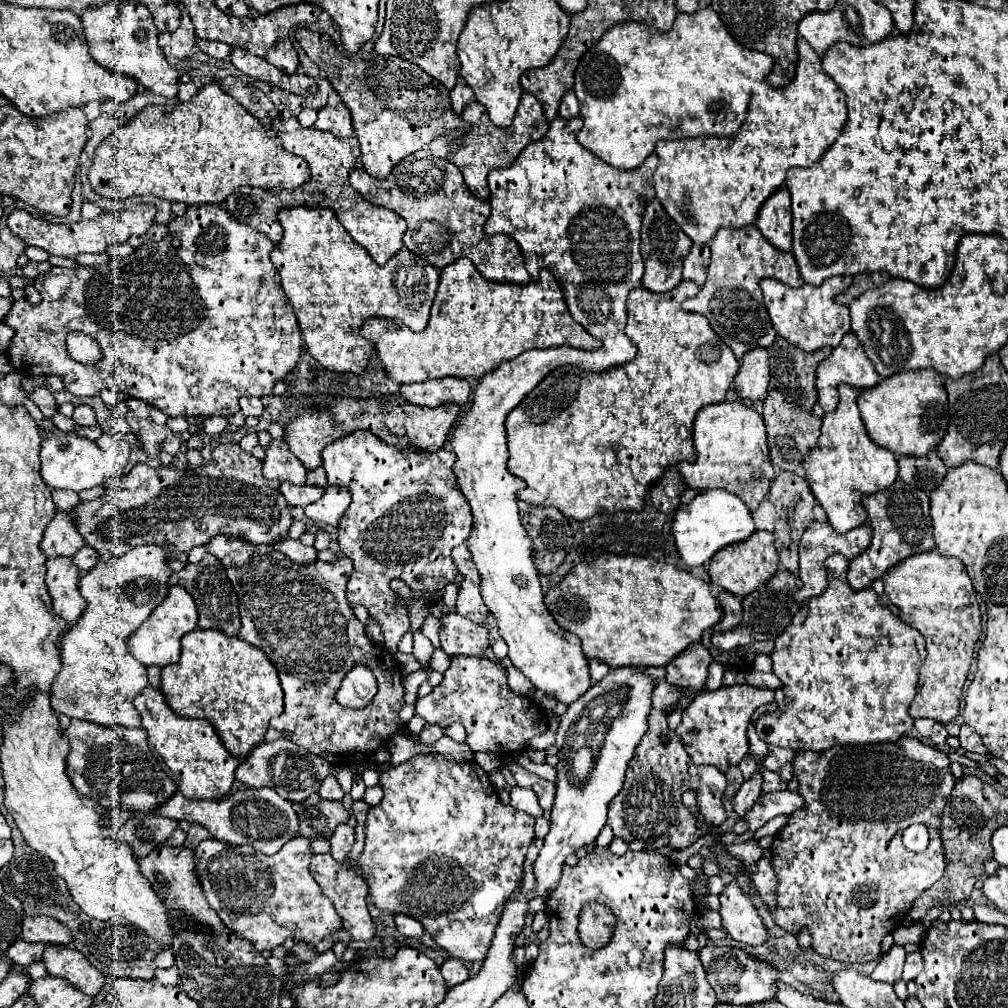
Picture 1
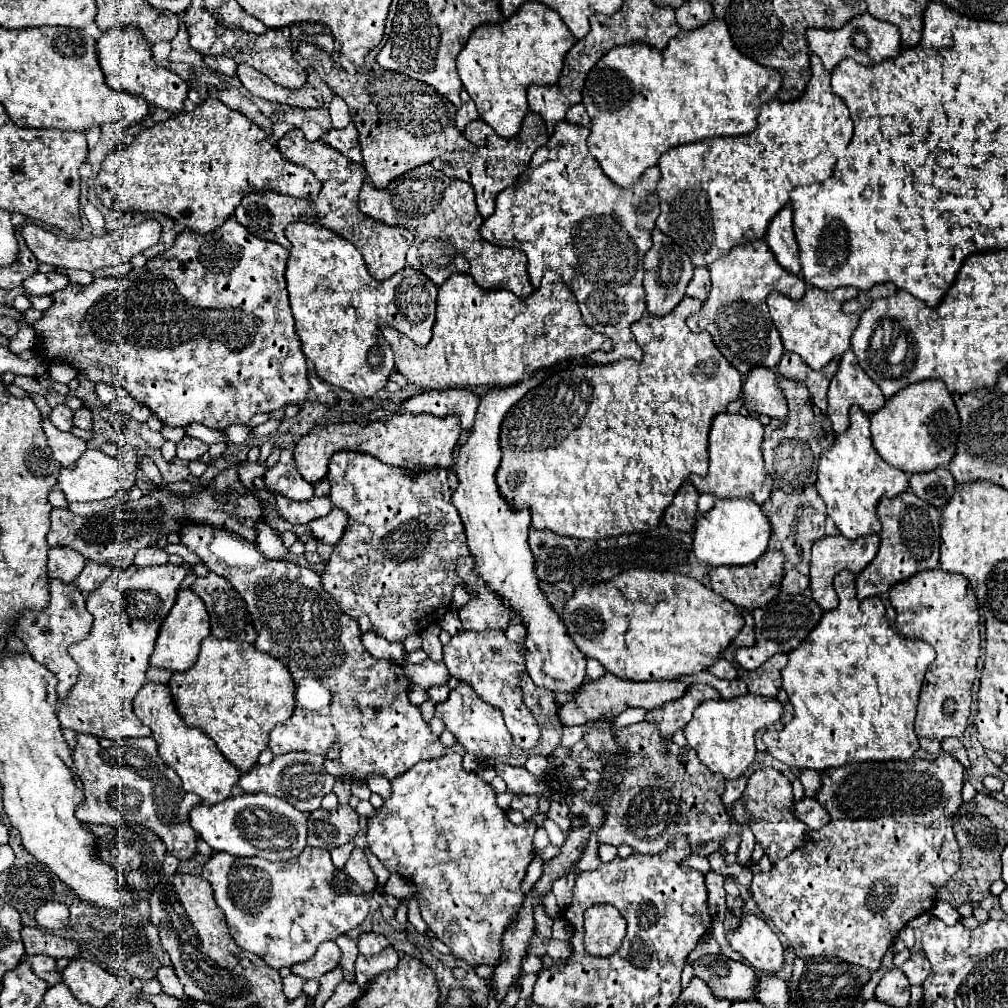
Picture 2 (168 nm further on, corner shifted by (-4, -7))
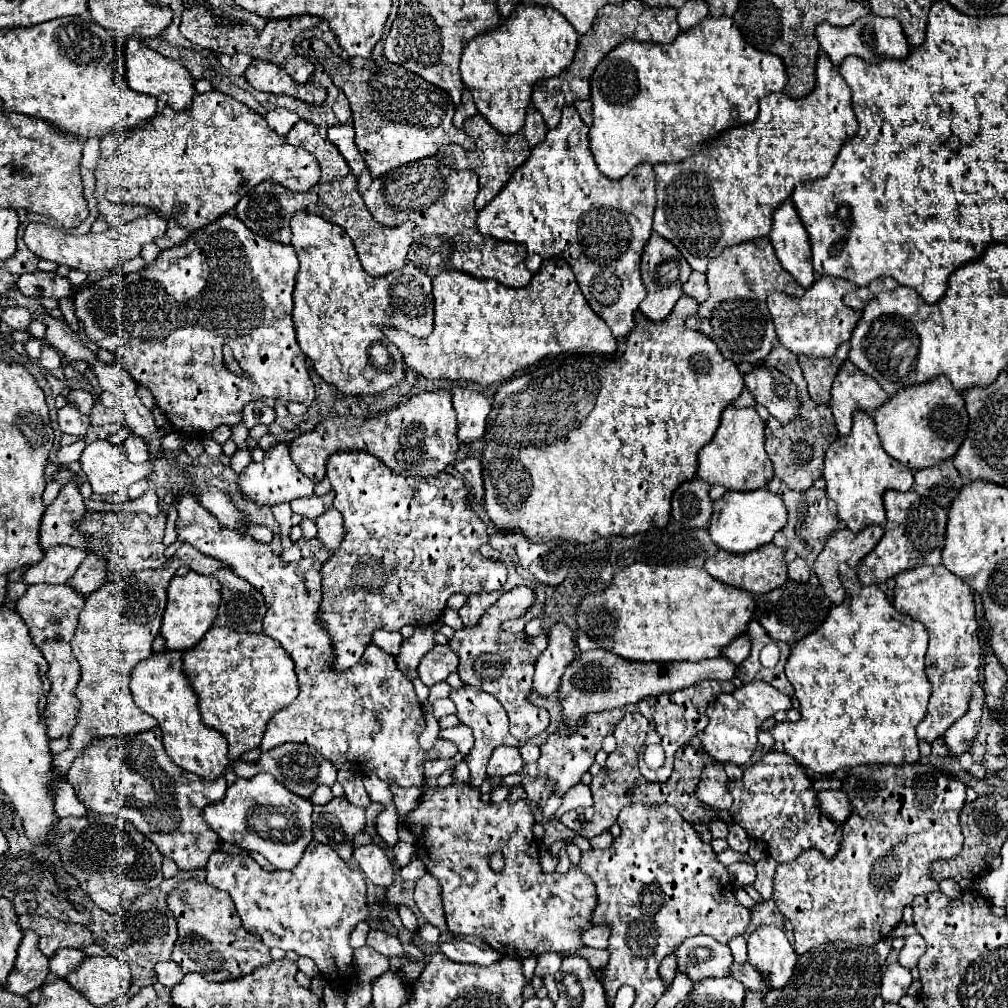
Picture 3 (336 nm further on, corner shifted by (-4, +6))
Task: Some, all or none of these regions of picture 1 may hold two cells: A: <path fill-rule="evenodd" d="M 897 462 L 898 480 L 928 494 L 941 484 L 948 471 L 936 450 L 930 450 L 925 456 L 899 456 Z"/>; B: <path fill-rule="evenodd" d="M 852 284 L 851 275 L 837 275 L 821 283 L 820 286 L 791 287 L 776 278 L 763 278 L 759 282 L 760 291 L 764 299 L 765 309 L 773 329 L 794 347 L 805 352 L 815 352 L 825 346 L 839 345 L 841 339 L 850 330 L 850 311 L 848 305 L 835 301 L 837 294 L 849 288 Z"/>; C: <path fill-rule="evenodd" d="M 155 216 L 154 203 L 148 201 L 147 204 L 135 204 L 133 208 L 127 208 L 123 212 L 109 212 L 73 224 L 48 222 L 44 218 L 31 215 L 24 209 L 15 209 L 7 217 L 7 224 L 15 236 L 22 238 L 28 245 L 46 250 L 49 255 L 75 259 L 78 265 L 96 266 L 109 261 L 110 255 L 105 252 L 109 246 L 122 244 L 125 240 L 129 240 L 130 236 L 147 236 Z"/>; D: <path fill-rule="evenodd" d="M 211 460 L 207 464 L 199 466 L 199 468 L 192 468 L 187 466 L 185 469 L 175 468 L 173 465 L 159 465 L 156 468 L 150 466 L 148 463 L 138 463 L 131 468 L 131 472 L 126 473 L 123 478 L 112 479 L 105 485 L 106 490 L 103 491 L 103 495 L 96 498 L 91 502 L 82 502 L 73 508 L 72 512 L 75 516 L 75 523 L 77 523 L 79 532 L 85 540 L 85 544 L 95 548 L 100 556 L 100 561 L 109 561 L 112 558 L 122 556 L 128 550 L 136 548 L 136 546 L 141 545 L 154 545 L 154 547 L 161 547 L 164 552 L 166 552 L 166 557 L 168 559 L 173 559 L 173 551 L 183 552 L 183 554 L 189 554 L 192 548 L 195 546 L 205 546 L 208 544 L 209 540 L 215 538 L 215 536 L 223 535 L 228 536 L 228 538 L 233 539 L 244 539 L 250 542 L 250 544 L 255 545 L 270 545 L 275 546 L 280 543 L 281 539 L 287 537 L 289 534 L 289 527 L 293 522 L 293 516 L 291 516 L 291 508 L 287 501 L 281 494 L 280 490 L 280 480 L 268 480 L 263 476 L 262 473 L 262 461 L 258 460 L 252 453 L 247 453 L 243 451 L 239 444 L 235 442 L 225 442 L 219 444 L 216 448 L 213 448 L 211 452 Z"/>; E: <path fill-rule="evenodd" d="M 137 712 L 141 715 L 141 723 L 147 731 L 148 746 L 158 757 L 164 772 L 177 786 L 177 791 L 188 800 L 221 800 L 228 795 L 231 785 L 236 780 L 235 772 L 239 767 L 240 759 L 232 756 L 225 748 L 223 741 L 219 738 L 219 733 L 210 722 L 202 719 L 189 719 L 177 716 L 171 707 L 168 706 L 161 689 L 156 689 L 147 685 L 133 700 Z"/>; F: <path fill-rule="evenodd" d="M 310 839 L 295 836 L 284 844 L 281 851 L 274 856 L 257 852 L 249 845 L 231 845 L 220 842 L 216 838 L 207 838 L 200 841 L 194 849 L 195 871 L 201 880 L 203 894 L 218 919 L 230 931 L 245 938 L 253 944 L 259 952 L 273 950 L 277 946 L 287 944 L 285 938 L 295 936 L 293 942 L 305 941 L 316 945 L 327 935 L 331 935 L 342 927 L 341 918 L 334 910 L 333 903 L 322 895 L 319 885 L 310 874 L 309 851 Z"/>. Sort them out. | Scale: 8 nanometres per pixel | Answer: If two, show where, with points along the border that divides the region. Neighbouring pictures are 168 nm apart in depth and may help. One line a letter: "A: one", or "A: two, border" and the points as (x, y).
A: one
B: one
C: two, border (104, 252), (78, 253), (73, 258)
D: one
E: one
F: one

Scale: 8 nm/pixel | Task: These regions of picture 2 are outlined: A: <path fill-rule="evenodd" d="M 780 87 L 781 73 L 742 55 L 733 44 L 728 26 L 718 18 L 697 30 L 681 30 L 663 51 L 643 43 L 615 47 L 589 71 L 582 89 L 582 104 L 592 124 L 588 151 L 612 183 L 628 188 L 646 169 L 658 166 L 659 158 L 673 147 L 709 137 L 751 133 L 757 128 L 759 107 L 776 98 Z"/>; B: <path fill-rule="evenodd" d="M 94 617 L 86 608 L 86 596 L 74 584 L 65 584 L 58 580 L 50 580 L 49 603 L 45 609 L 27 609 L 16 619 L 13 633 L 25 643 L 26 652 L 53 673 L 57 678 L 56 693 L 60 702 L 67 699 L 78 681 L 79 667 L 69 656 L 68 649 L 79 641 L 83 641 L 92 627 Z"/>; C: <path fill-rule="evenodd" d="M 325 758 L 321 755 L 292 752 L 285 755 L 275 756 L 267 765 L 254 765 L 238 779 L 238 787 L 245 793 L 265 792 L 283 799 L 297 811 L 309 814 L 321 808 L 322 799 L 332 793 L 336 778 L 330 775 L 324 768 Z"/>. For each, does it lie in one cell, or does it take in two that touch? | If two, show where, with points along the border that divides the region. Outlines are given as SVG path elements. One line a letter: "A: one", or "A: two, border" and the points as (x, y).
A: one
B: one
C: one

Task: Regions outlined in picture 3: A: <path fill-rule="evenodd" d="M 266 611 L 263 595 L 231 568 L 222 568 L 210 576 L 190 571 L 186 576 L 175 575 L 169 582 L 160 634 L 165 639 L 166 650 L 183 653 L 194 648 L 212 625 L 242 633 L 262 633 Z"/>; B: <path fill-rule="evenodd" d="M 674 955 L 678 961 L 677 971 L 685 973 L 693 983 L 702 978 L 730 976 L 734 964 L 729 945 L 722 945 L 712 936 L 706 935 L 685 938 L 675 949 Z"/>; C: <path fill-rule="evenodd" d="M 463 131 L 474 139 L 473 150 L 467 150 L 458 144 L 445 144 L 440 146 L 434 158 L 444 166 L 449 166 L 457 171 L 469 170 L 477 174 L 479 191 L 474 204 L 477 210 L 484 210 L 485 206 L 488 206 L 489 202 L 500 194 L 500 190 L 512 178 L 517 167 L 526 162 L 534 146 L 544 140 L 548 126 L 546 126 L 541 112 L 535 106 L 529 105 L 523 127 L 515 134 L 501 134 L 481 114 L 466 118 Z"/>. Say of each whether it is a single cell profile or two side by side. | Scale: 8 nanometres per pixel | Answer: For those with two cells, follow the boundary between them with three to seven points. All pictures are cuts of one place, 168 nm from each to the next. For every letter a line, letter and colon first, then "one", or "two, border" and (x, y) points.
A: two, border (211, 575), (221, 586), (220, 602), (212, 622), (213, 624)
B: one
C: one

